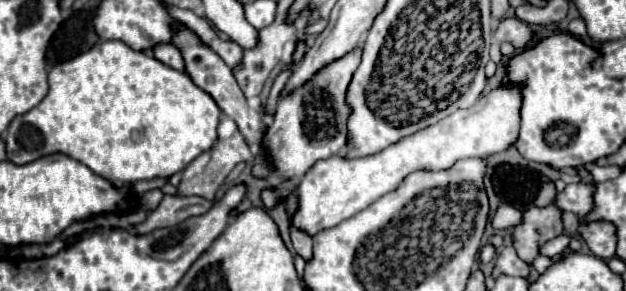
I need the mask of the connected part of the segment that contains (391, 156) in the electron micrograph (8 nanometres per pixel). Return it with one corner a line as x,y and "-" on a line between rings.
497,87
489,95
481,97
473,107
455,111
439,123
411,135
409,139
401,139
401,143
387,147
377,155
361,159
343,159
341,155
333,155
329,159
317,161
305,173
295,191
297,209
291,215
291,227
313,237
319,231
331,229
353,217
357,211
369,207
369,203
393,191
393,187
397,187
405,175
417,169
447,169
457,159
485,157
505,151
509,145
513,145
513,139
517,139
519,107
519,87

